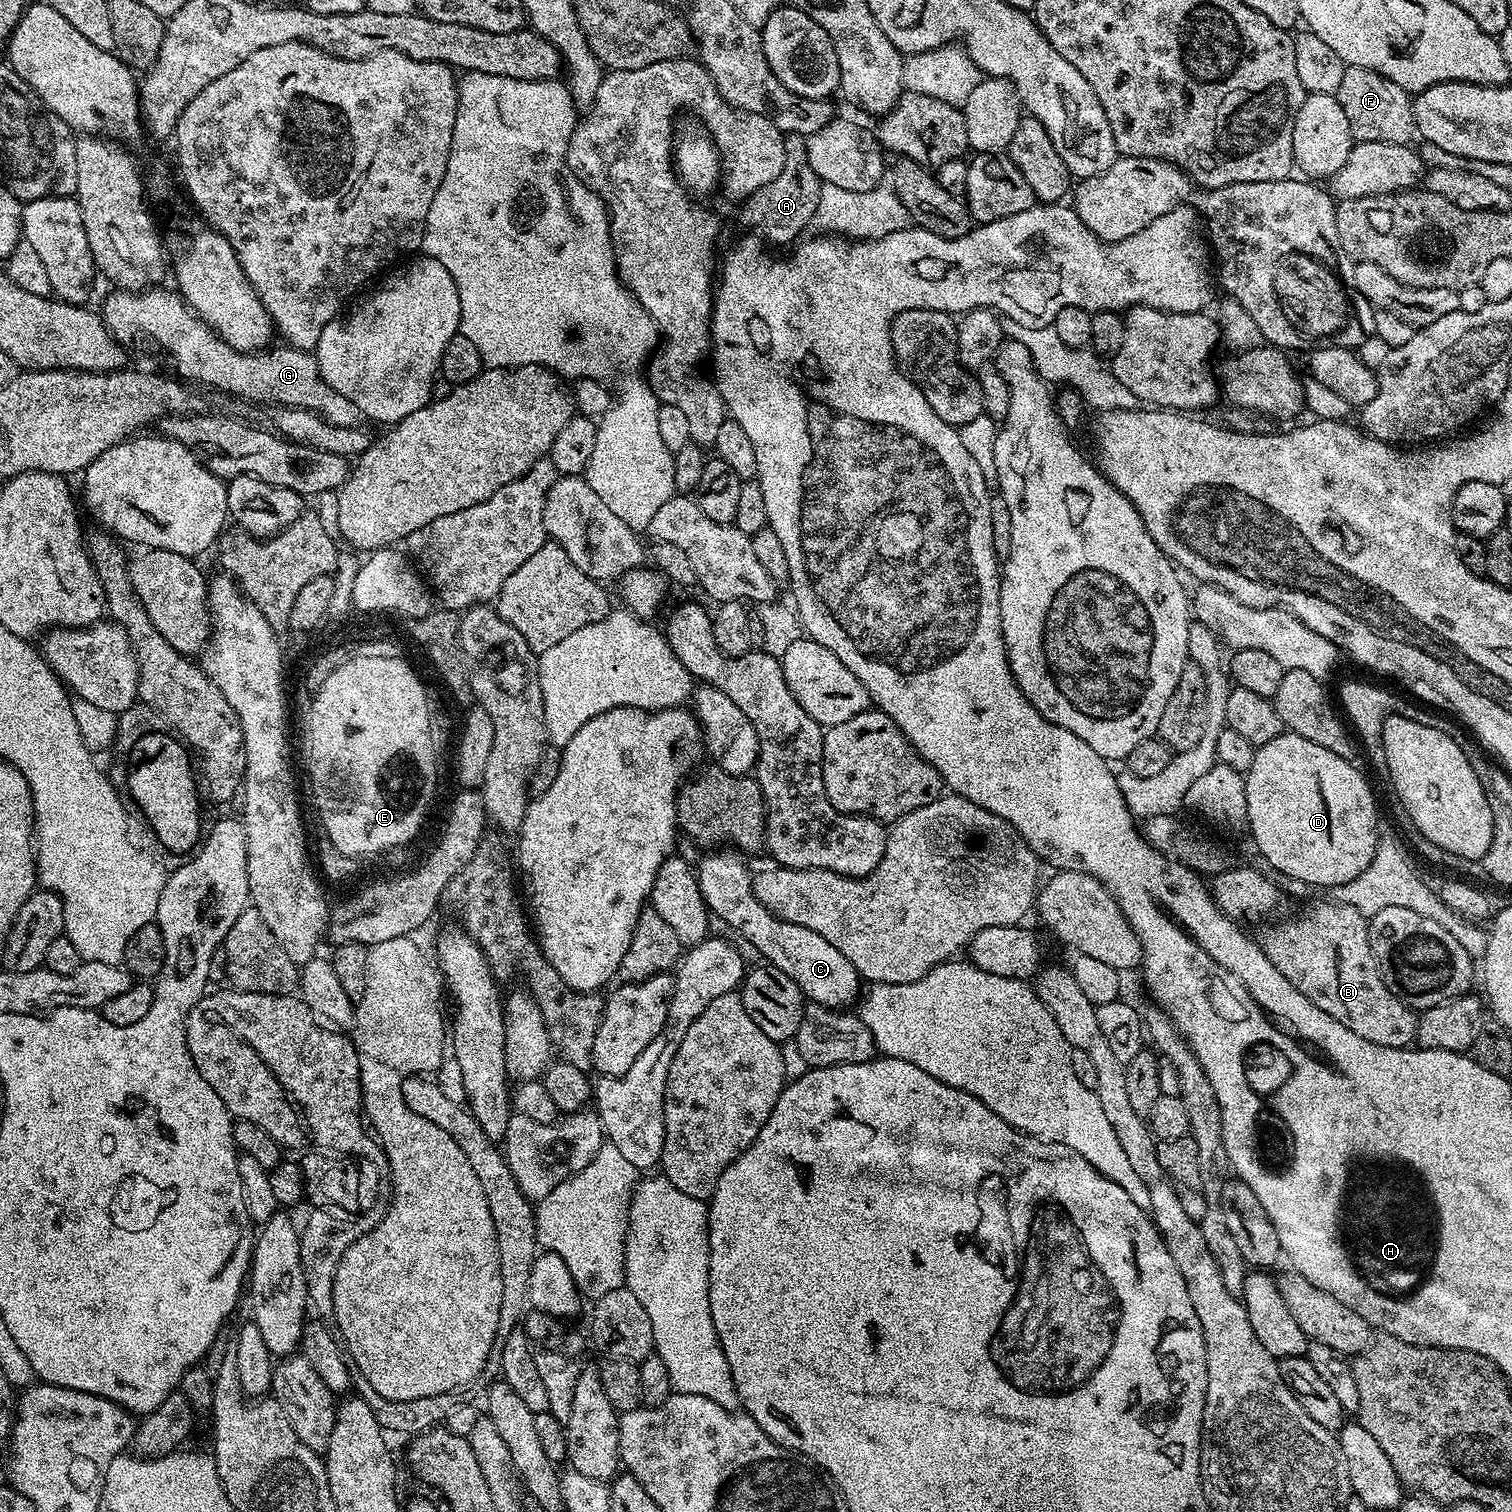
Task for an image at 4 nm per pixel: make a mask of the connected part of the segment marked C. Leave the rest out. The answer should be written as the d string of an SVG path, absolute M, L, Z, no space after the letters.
M712 850L704 854L700 865L695 865L696 881L709 913L715 919L717 916L725 920L750 947L757 948L764 955L767 963L794 978L811 1003L820 1004L823 1008L851 1009L851 1004L855 1005L861 999L862 977L858 970L854 970L850 958L841 954L838 946L830 946L822 934L814 934L814 930L806 930L806 926L781 920L766 910L752 889L753 873L748 872L747 866L739 858L732 850Z

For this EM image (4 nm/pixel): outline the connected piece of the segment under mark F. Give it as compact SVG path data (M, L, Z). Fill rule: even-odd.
M1345 67L1342 74L1342 86L1338 86L1336 101L1342 106L1346 119L1350 122L1350 134L1356 142L1390 142L1391 144L1408 144L1411 136L1417 135L1416 119L1412 113L1413 97L1398 82L1390 82L1382 74L1365 68Z

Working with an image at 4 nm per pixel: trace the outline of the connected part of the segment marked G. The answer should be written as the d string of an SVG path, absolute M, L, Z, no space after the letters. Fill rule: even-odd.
M157 286L142 292L112 290L105 298L104 308L102 307L104 325L119 344L131 346L135 340L149 340L172 359L171 371L177 377L210 384L232 396L253 400L256 404L310 410L334 426L361 427L362 417L358 406L354 406L350 398L338 394L334 386L320 377L318 362L312 352L303 352L301 348L291 346L272 346L259 352L234 350L234 346L230 346L196 317L179 292L167 292L166 289L167 287Z

